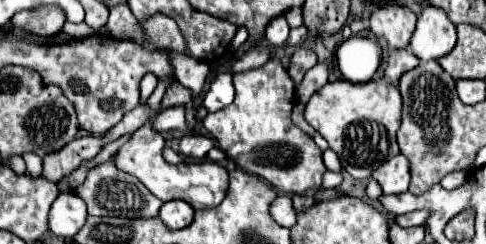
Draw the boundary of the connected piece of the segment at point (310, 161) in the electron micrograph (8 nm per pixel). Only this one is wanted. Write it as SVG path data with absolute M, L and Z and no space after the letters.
M269 60L261 68L233 74L233 84L233 104L219 112L207 114L203 120L203 126L211 132L227 158L233 160L241 170L265 178L279 192L305 196L309 192L321 190L327 168L313 138L291 122L295 82L281 62Z

